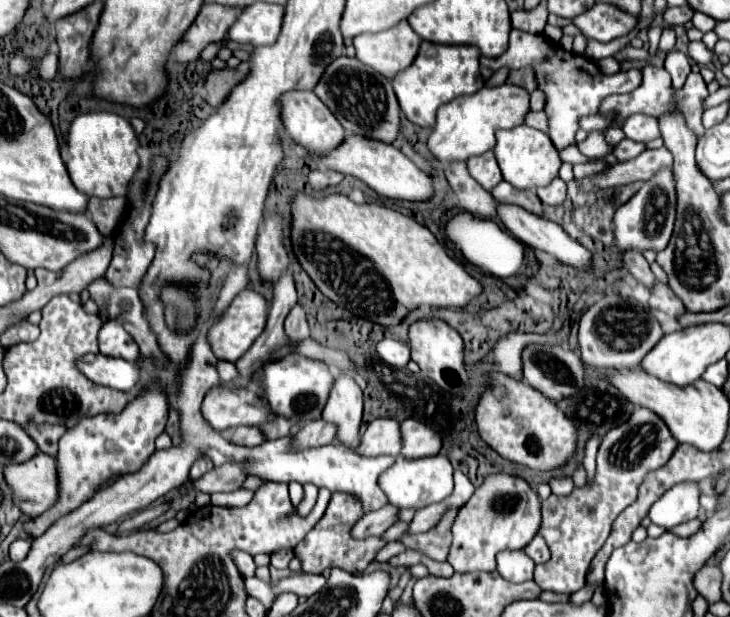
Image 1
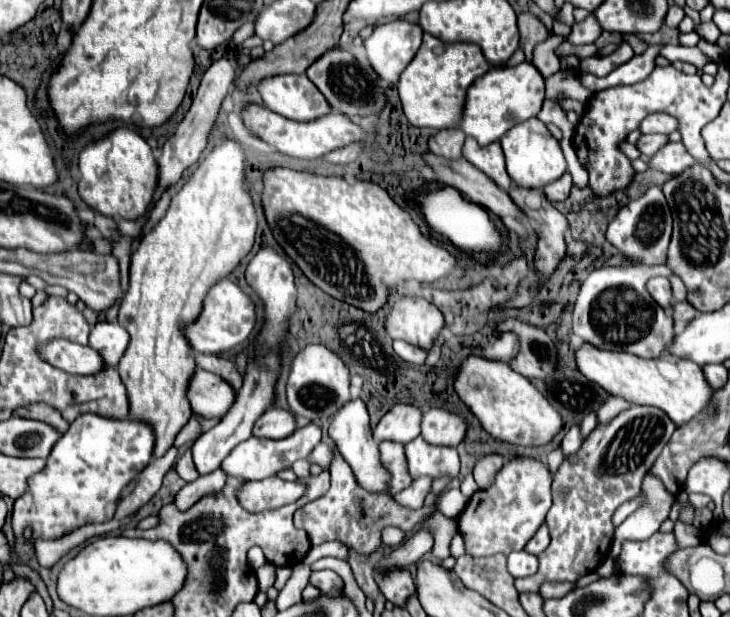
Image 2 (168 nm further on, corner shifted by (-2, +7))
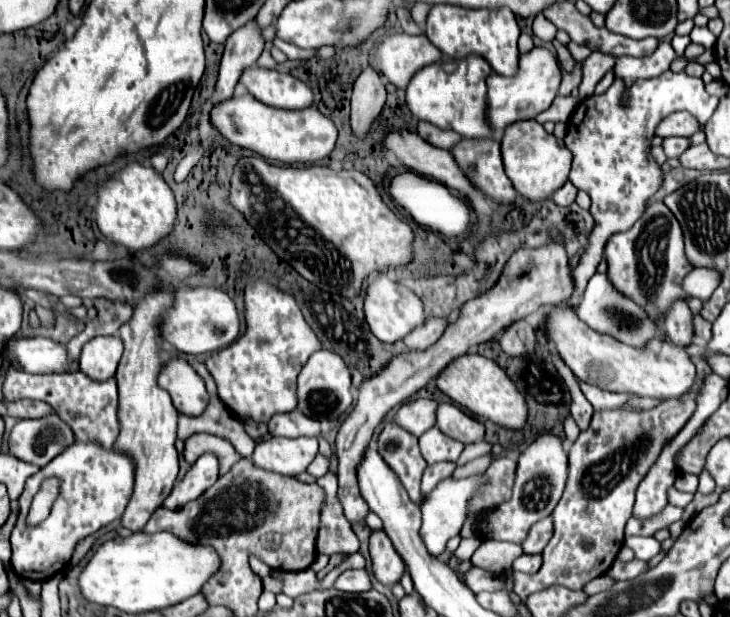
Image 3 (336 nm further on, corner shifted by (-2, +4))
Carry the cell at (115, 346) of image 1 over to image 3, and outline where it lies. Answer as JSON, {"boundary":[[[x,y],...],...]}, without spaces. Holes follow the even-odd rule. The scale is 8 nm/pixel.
{"boundary":[[[95,336],[83,346],[79,370],[93,380],[107,380],[115,376],[121,354],[123,342],[119,336]]]}

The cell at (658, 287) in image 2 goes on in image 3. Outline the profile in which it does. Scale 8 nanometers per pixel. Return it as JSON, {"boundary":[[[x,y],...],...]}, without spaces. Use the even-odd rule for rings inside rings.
{"boundary":[[[675,300],[663,314],[663,330],[677,346],[691,344],[691,310],[683,300]]]}

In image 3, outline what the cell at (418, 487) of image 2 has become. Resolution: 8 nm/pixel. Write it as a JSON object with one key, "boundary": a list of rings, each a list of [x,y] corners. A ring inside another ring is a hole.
{"boundary":[[[447,462],[427,466],[425,474],[423,474],[423,482],[421,482],[421,496],[425,498],[435,488],[435,484],[439,484],[447,476],[451,476],[453,470],[455,470],[455,464],[447,464]]]}

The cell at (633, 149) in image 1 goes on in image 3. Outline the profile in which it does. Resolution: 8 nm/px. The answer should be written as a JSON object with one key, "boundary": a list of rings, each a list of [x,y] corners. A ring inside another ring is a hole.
{"boundary":[[[665,138],[661,146],[667,158],[679,158],[679,154],[689,148],[689,140],[687,138]]]}

